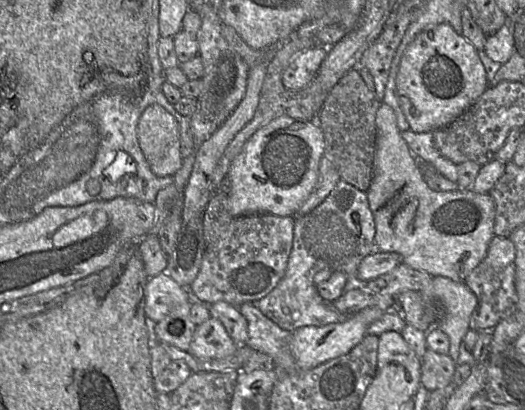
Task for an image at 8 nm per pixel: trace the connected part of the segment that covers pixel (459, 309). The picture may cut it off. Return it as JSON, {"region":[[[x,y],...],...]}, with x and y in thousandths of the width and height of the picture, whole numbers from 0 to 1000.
{"region":[[[844,673],[825,676],[819,717],[830,724],[848,754],[834,800],[855,822],[855,868],[870,888],[876,841],[895,805],[895,776],[909,746],[909,727],[884,688],[867,688]]]}

